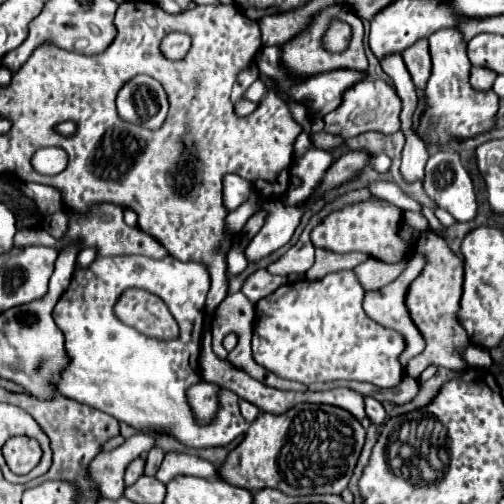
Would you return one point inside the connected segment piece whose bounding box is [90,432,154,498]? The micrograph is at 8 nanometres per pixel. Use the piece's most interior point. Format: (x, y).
(107, 469)

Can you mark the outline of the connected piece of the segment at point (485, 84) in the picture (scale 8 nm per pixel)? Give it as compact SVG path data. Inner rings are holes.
M472 68L470 70L470 86L474 90L480 90L480 92L490 90L494 84L494 78L496 78L496 74L488 68Z

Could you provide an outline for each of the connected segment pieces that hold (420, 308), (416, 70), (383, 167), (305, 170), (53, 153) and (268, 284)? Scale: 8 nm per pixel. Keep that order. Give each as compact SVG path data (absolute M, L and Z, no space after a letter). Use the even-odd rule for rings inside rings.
M428 232L428 236L420 234L416 252L426 254L428 264L422 270L422 274L410 284L406 306L410 310L414 324L420 328L426 340L426 350L420 356L416 356L414 360L410 360L406 370L416 380L428 364L436 364L436 366L444 366L454 372L462 372L468 368L466 360L462 360L462 348L466 348L468 336L466 336L466 330L454 320L454 314L458 312L460 296L462 296L462 276L464 276L462 260L448 248L446 240L434 232Z
M418 40L416 44L412 44L412 48L408 48L402 54L402 58L412 76L414 86L424 90L426 82L430 78L430 70L432 70L432 62L430 62L430 54L428 54L428 40Z
M370 154L370 165L374 170L378 170L378 172L388 172L388 168L391 166L391 159L385 154Z
M310 150L294 160L290 174L298 176L300 186L282 198L284 204L302 204L302 200L308 200L314 194L314 188L318 188L318 182L322 182L322 176L326 168L330 166L330 156L324 150Z
M40 148L32 156L32 168L38 174L58 174L66 168L66 152L62 148Z
M258 270L244 282L242 292L248 296L248 300L252 300L256 304L260 298L272 294L276 288L280 288L284 284L288 284L286 276L274 276L268 270Z

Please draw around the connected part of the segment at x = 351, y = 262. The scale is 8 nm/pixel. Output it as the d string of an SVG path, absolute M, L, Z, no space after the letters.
M316 250L316 262L314 266L308 270L306 278L308 280L318 280L330 272L340 272L340 270L348 270L348 268L356 268L358 264L362 264L368 256L362 252L348 252L348 254L338 254L338 252L330 252L330 250Z

